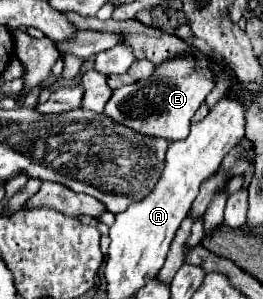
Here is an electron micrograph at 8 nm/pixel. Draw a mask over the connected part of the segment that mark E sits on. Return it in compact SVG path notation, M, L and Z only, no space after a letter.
M176 57L156 67L154 77L142 79L134 85L124 85L116 89L106 103L106 115L132 131L138 131L146 137L166 139L166 141L180 141L186 139L190 131L190 119L204 103L206 95L212 91L214 79L208 71L204 61L196 61L190 57Z

